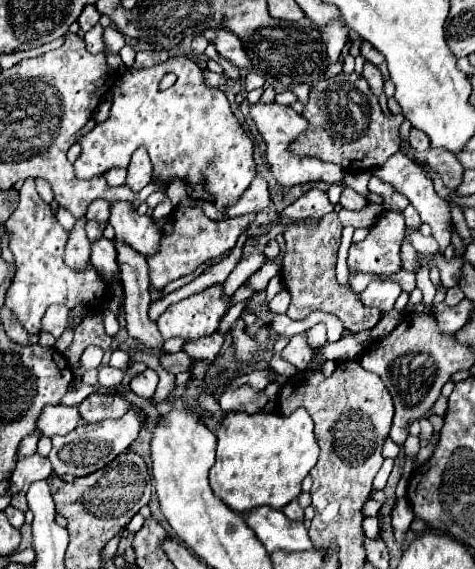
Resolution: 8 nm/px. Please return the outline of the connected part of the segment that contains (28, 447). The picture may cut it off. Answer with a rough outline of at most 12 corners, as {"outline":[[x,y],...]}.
{"outline":[[40,431],[28,435],[18,445],[16,461],[36,453]]}

